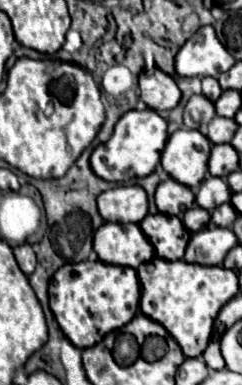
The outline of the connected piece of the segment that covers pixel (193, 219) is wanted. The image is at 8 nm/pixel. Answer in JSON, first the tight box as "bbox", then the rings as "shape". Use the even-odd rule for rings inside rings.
{"bbox":[183,206,209,232],"shape":[[[193,206],[191,210],[187,210],[185,212],[185,216],[183,216],[183,224],[185,224],[185,228],[189,230],[189,232],[199,232],[199,230],[203,230],[205,226],[209,226],[209,212],[207,210],[203,210],[203,208],[199,208],[199,206]]]}

